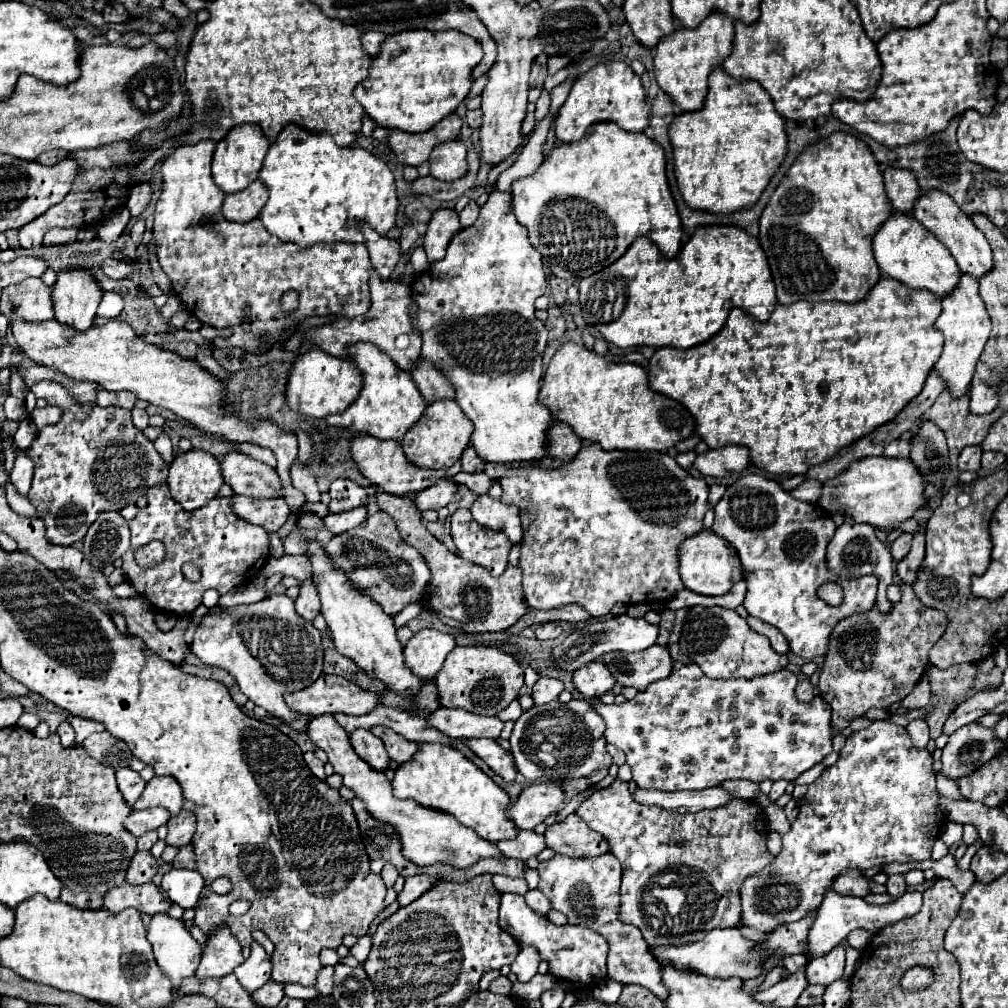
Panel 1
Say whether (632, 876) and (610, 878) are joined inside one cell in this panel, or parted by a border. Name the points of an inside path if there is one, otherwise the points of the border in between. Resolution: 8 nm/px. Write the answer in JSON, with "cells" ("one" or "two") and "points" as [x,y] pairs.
{"cells":"two","points":[[611,852],[619,859],[622,865],[618,920],[622,921],[622,924],[632,925],[634,928],[639,929],[643,933],[647,946]]}

